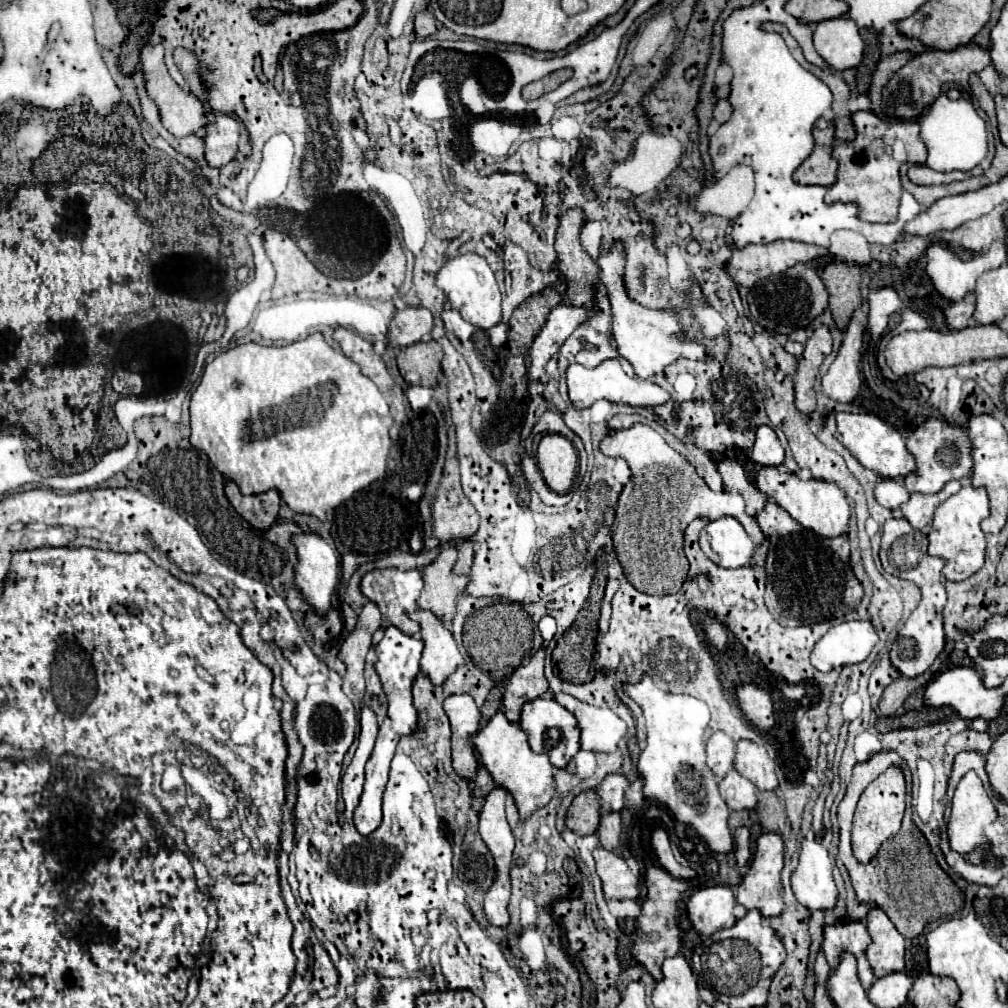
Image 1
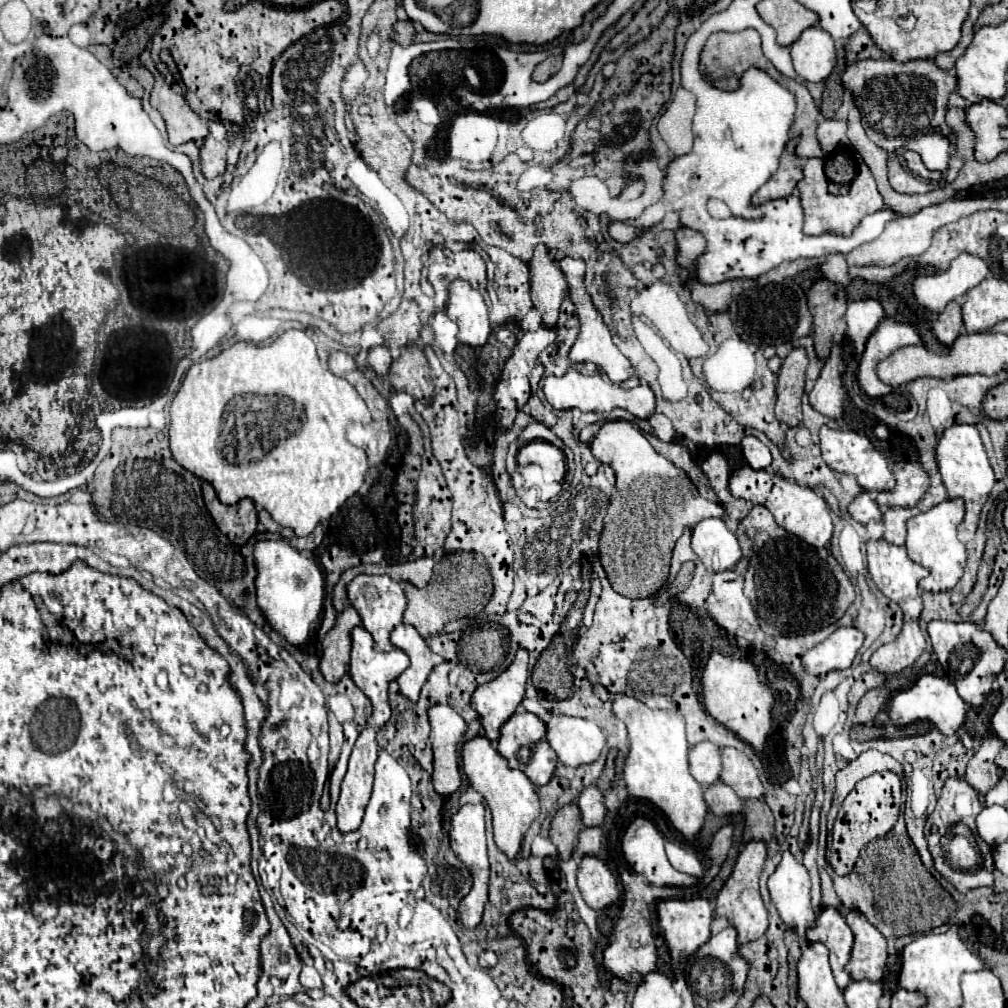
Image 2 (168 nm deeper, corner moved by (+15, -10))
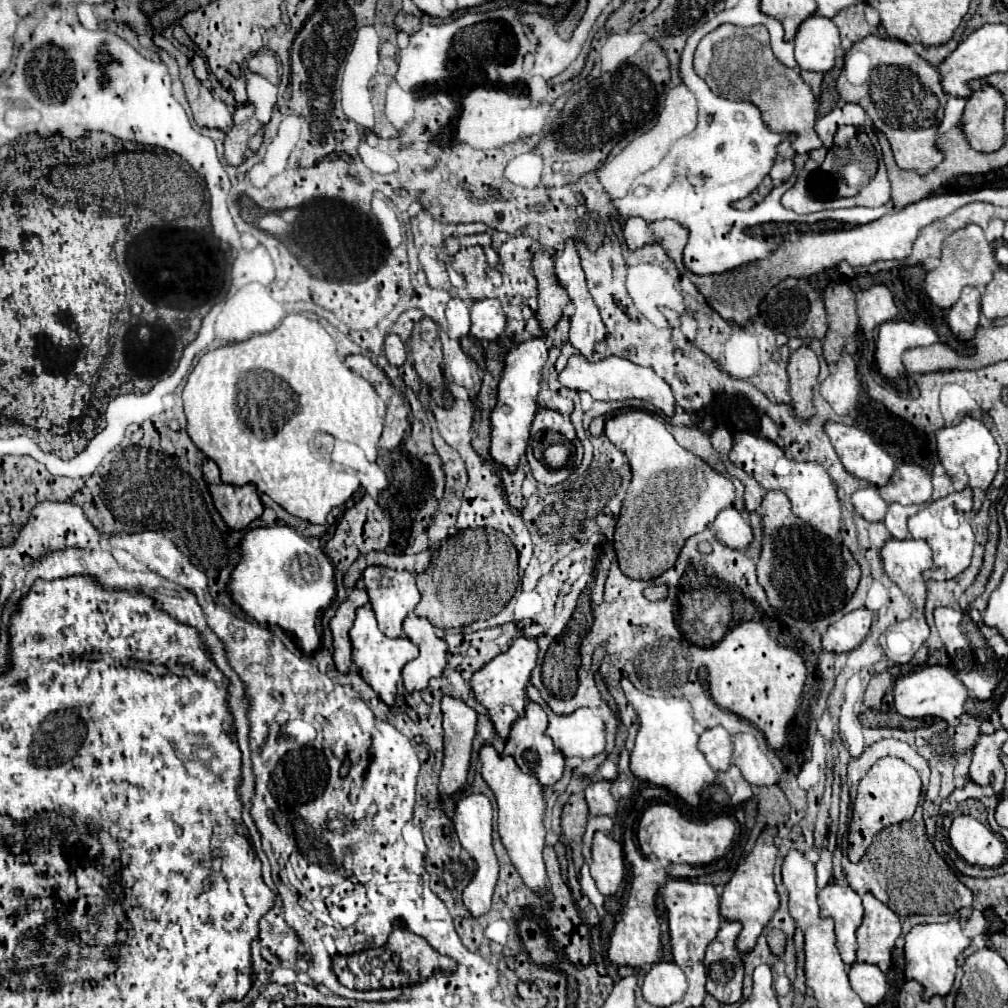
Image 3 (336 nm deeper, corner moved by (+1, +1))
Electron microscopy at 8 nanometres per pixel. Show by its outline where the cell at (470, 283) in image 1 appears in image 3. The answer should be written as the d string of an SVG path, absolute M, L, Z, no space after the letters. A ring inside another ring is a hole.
M479 300L471 308L471 334L479 340L495 340L503 334L507 318L499 300Z

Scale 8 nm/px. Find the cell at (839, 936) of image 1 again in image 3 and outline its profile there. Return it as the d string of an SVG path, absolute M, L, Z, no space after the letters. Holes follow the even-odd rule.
M827 884L819 890L817 902L823 916L831 916L835 920L835 936L837 950L841 960L851 966L855 962L855 930L863 920L863 904L861 896L849 886Z

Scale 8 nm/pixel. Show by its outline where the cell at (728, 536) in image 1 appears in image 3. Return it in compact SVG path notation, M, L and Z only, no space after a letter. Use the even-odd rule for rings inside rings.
M735 508L721 510L711 528L715 530L715 536L719 542L723 542L735 550L747 548L753 540L751 526L743 520L743 516Z

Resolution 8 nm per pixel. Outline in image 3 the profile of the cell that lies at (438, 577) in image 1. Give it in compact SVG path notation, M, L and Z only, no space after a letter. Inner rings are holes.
M487 528L459 530L433 552L429 568L417 574L417 588L421 592L421 602L415 606L417 616L427 618L435 628L449 630L467 626L475 620L487 620L507 606L519 586L517 550L503 532L497 532L497 552L491 552L489 538L493 534L489 532ZM481 554L501 554L501 570L491 570ZM495 572L497 578L491 576Z

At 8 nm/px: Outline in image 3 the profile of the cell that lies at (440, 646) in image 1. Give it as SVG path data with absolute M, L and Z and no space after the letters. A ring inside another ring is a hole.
M415 614L407 616L403 622L405 636L419 646L419 656L403 666L403 682L407 692L423 690L427 688L429 680L443 674L443 668L447 664L447 642L437 638L435 628L429 620L419 618Z

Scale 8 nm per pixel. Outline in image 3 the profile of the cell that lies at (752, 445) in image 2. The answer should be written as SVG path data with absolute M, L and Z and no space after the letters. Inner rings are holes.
M765 414L763 418L761 418L761 432L763 432L763 436L767 436L769 440L775 440L779 434L777 434L777 426L775 426L775 422Z

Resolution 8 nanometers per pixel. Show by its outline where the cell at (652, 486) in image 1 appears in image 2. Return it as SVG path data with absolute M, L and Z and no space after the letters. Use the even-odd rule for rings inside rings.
M611 421L590 444L595 459L609 463L616 475L617 492L610 499L599 541L601 565L613 591L629 599L653 597L667 583L671 551L683 529L693 529L699 521L725 513L721 503L703 499L693 483L689 489L689 477L661 457L645 435L634 422Z

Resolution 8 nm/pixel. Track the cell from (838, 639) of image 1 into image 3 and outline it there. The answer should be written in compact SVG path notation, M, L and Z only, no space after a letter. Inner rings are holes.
M859 608L845 614L841 620L833 622L823 634L823 648L837 654L855 650L865 640L871 620L873 614L867 608Z

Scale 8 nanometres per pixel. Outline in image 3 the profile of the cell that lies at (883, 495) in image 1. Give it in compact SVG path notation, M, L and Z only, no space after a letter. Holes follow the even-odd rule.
M865 486L859 488L851 496L851 504L857 514L861 514L869 522L881 522L887 512L887 502L879 496L877 486Z

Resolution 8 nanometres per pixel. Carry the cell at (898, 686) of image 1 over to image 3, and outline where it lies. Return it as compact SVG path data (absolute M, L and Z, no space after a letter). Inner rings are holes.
M883 670L881 674L873 676L871 682L869 682L869 686L867 686L867 690L865 690L865 700L863 700L863 704L865 704L867 708L881 708L883 694L885 694L885 690L887 690L889 686L893 686L895 678L897 678L897 676L895 676L893 670Z

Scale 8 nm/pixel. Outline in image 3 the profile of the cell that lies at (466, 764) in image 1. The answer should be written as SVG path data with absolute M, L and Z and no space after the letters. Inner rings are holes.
M445 696L441 700L441 710L443 710L443 730L445 730L445 740L443 740L445 756L443 756L443 768L441 768L439 794L451 796L459 788L463 788L467 780L467 770L469 770L469 760L471 760L471 742L475 738L475 726L477 726L477 714L465 702L451 698L451 696Z

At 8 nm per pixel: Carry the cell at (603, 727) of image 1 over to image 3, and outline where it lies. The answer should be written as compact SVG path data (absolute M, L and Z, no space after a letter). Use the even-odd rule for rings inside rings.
M533 684L527 686L527 698L529 698L531 702L537 702L537 704L547 712L547 716L549 716L549 726L547 726L545 734L553 740L555 748L557 748L565 758L579 756L579 758L587 760L587 758L593 758L593 756L605 752L605 722L595 714L595 710L591 710L591 708L577 708L577 710L571 712L571 714L559 716L559 714L555 714L555 712L551 712L551 708L545 704L545 700L541 698L539 690L537 690Z

